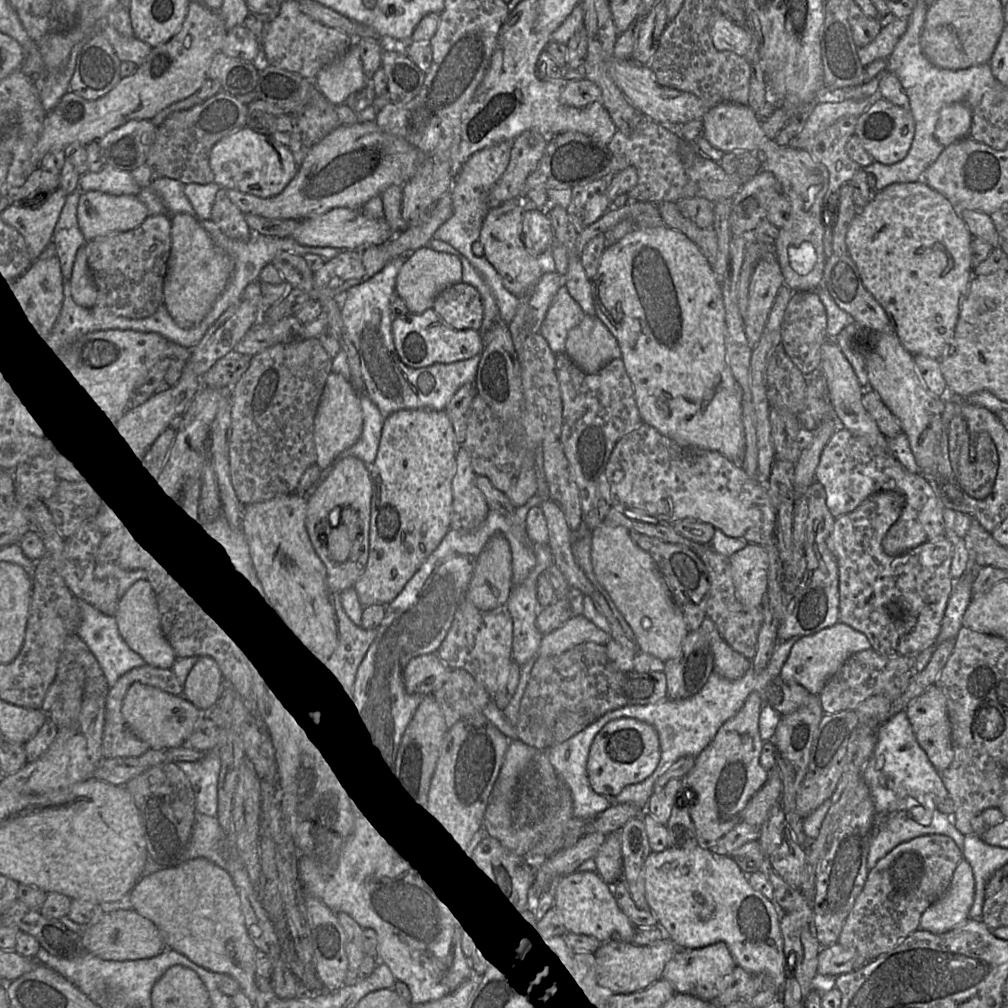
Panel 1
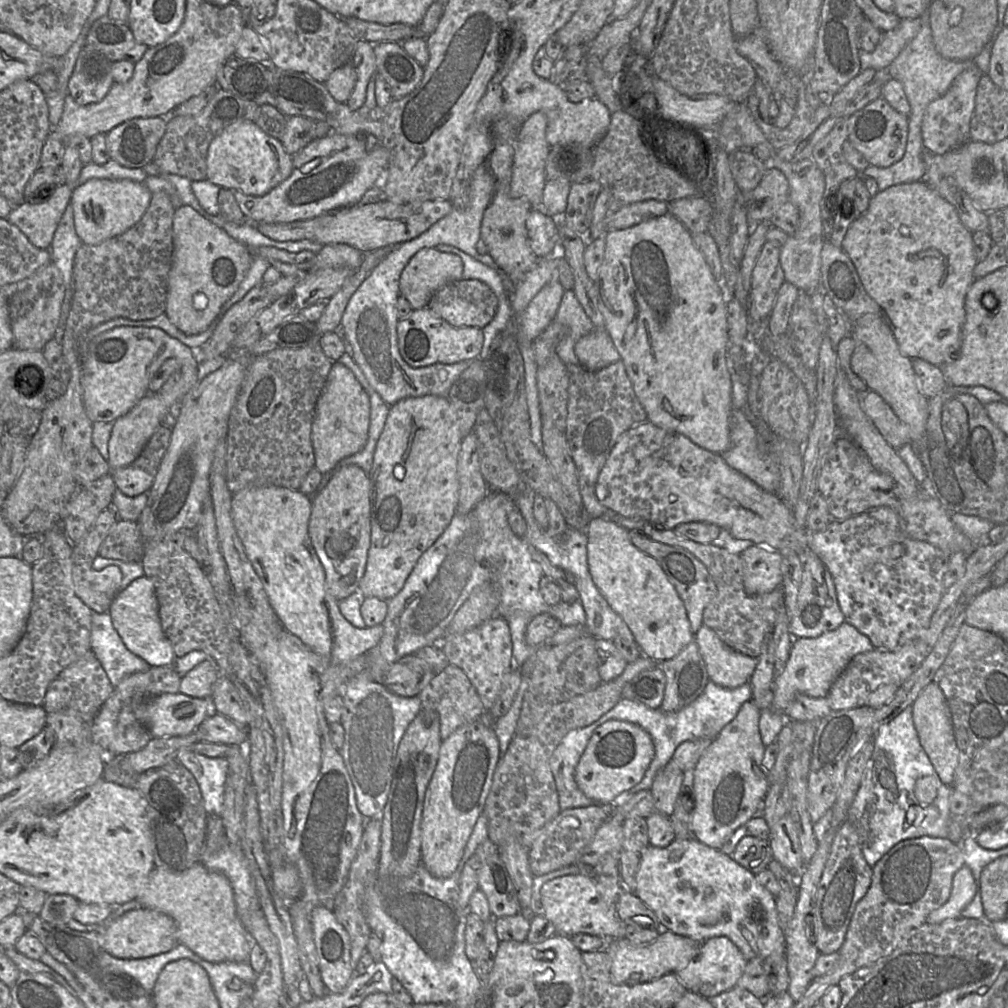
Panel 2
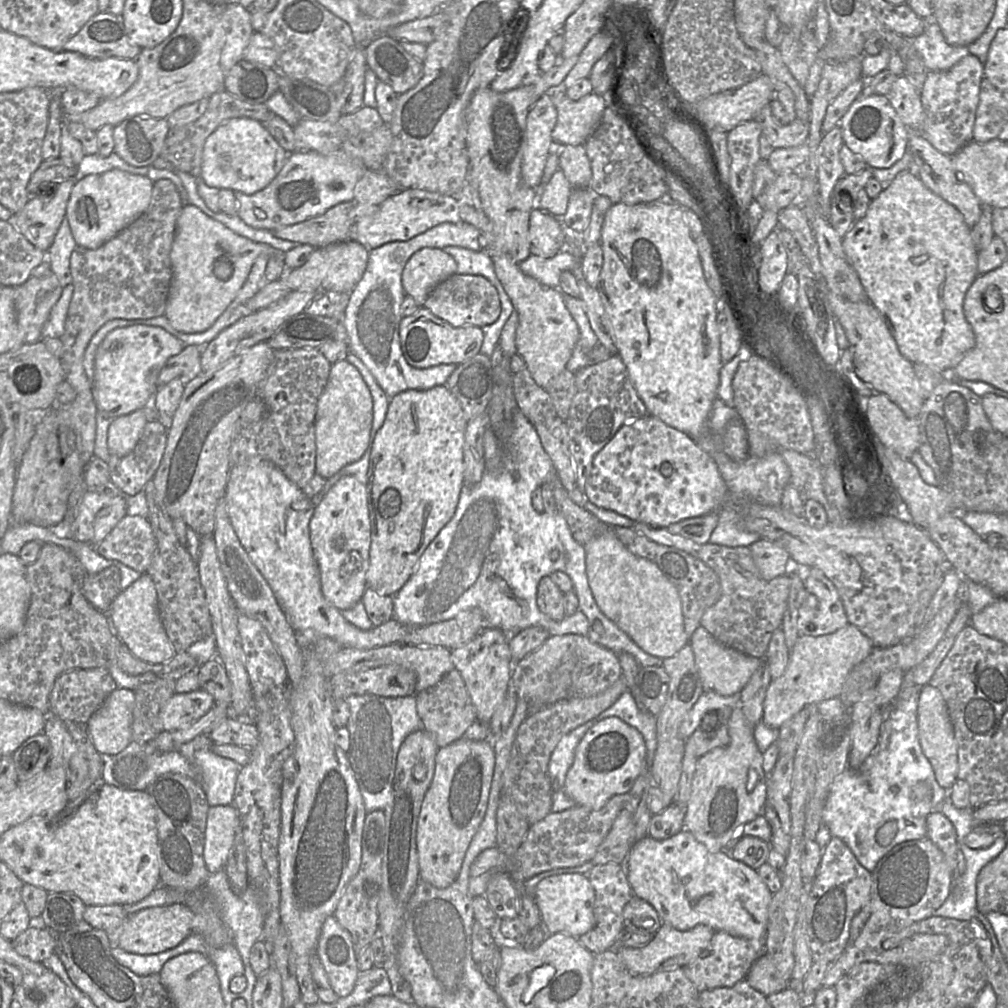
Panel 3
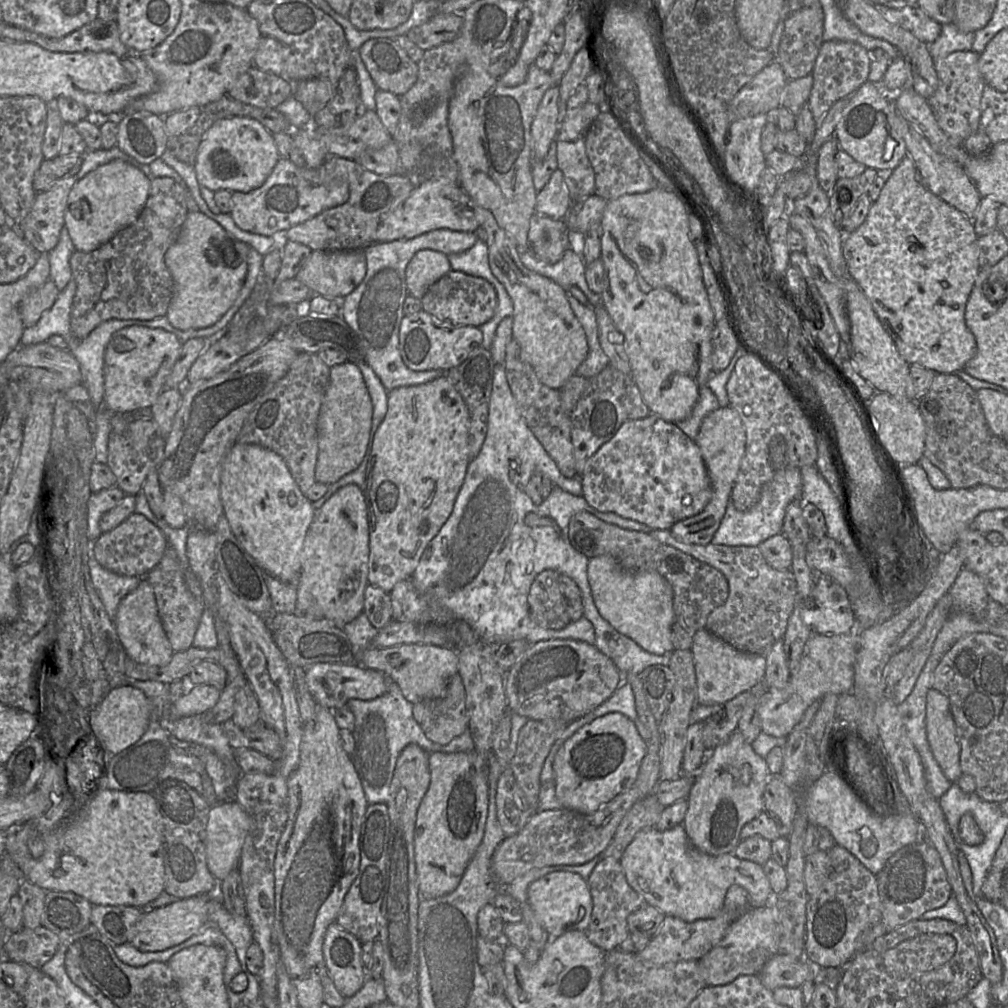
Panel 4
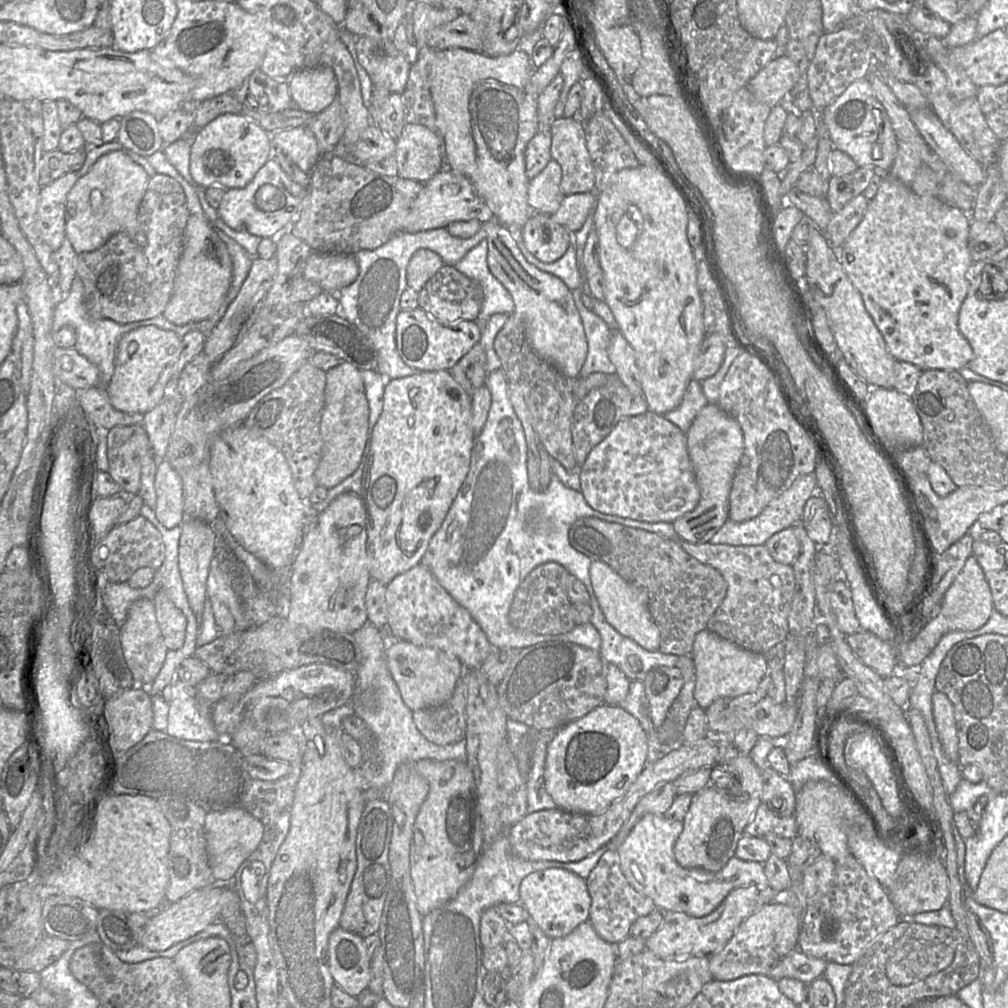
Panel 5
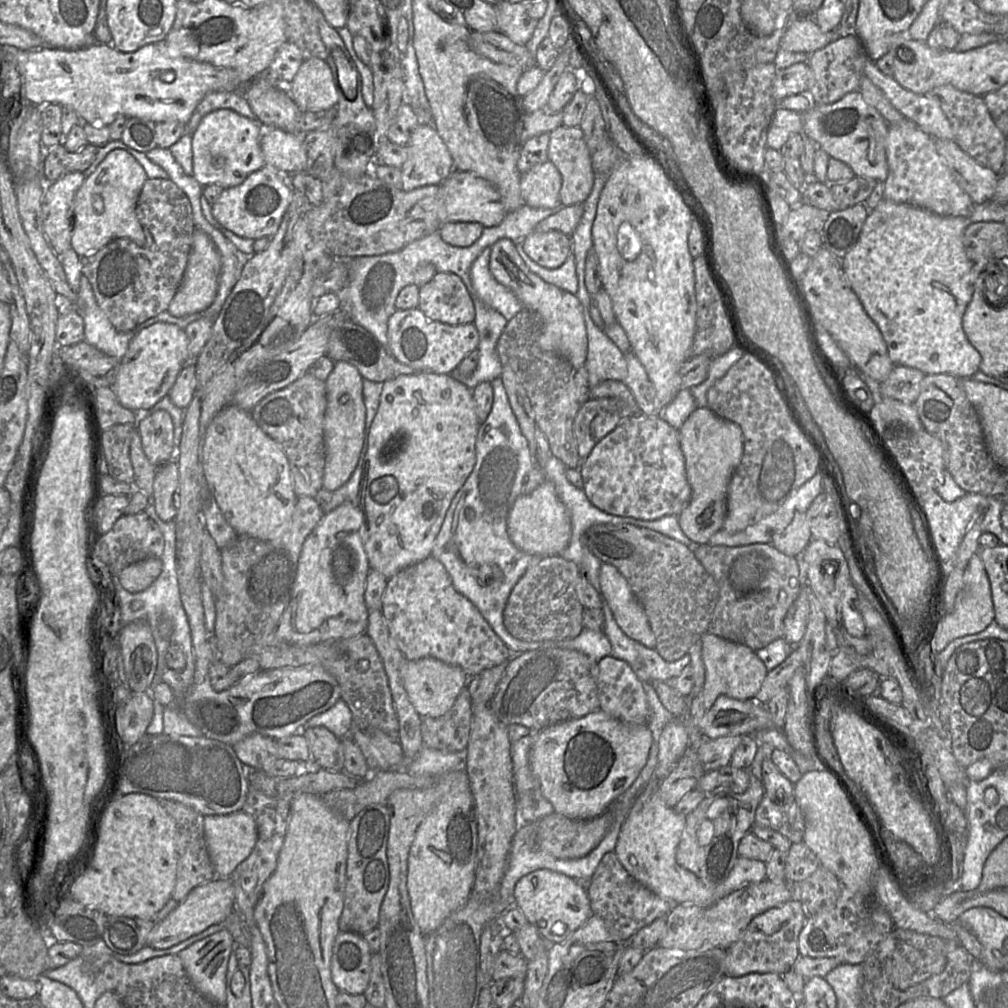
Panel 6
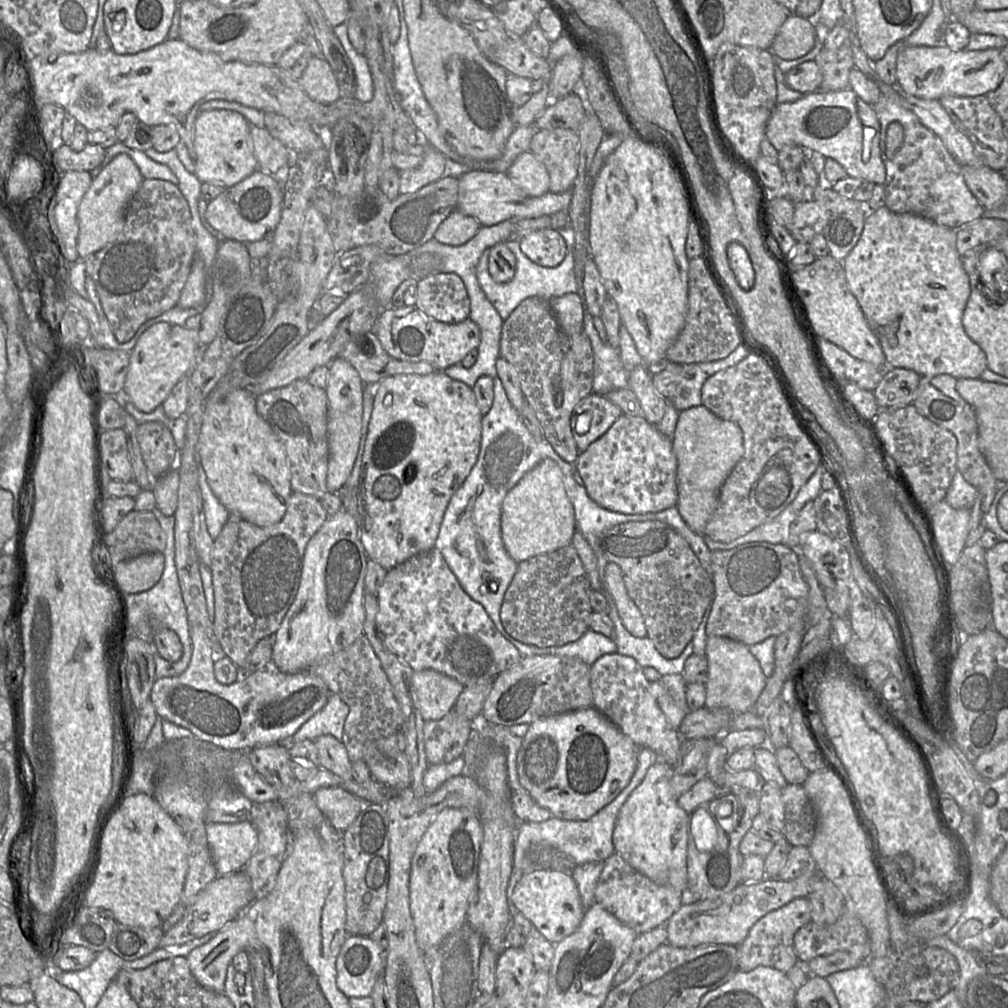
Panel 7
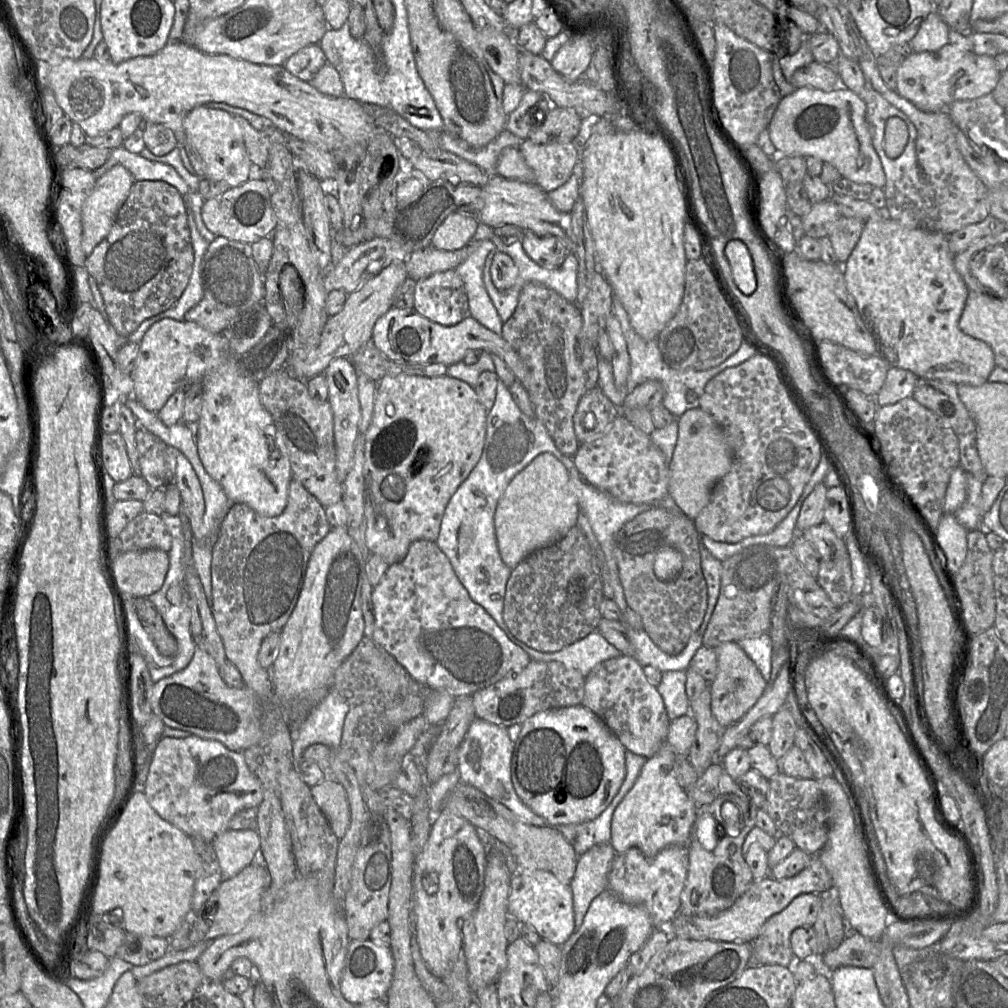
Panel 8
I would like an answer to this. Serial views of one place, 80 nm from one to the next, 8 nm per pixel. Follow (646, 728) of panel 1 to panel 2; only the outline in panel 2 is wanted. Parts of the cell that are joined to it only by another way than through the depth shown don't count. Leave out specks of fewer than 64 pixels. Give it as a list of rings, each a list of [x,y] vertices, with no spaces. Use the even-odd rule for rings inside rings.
[[[608,720],[595,729],[576,766],[575,781],[594,804],[610,804],[644,777],[655,755],[650,735],[636,724]]]

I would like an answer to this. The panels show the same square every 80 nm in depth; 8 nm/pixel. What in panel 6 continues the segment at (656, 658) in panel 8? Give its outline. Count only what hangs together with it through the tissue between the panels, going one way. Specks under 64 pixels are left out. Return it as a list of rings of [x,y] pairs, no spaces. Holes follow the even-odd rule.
[[[602,598],[601,609],[604,613],[602,632],[609,639],[612,648],[610,656],[628,663],[642,682],[668,681],[677,677],[690,663],[689,653],[676,661],[666,661],[655,649],[647,648],[629,638],[617,625],[604,598]]]

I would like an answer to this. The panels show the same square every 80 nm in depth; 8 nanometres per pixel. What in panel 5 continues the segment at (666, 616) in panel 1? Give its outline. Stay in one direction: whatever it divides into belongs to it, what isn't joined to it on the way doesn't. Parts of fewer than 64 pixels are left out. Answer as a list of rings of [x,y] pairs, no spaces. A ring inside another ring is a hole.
[[[592,561],[590,579],[598,604],[607,622],[621,635],[650,652],[659,651],[660,632],[648,609],[648,593],[644,588],[626,582],[602,561]]]

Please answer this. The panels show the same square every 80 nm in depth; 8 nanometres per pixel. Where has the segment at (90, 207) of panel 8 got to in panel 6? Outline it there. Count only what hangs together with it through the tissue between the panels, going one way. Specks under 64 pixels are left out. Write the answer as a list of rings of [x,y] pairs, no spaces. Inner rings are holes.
[[[122,149],[111,151],[96,170],[85,178],[73,203],[71,246],[80,256],[96,253],[117,238],[128,238],[139,246],[146,243],[136,206],[147,174],[138,161]]]

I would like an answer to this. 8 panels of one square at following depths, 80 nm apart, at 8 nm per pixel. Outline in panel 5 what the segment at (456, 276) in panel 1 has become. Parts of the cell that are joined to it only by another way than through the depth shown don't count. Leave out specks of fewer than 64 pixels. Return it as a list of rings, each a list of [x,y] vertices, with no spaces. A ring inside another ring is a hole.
[[[428,249],[418,250],[411,258],[407,269],[407,286],[420,292],[425,284],[444,266],[441,257]]]

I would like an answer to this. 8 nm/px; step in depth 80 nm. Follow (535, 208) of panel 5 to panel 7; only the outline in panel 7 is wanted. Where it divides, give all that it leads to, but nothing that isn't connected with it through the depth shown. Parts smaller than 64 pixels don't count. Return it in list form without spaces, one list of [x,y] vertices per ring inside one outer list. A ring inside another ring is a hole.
[[[530,151],[521,153],[506,174],[527,197],[539,197],[550,191],[547,168]]]

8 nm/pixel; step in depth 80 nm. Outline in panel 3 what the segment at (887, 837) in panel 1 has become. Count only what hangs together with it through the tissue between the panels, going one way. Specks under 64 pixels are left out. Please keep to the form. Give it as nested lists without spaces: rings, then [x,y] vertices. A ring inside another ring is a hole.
[[[865,765],[860,771],[846,770],[835,777],[830,788],[830,792],[822,812],[822,823],[825,824],[832,837],[841,839],[853,852],[858,862],[869,872],[873,871],[879,860],[885,856],[895,846],[912,840],[920,840],[927,837],[927,826],[925,818],[917,818],[917,809],[906,797],[905,792],[896,785],[891,785],[882,779],[880,774],[870,772]],[[889,821],[897,823],[897,833],[888,845],[880,845],[876,839],[877,831]]]

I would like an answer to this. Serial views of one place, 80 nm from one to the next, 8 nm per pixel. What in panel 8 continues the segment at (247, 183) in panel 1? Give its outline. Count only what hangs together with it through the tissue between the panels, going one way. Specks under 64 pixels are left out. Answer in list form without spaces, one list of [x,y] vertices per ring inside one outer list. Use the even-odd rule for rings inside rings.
[[[201,105],[185,116],[183,127],[205,164],[205,178],[236,187],[255,176],[256,167],[248,157],[241,129],[232,114]]]

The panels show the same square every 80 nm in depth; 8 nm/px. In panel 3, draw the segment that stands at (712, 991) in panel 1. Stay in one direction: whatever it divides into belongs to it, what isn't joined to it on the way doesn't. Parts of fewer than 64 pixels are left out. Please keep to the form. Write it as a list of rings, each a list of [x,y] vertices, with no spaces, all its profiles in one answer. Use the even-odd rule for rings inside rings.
[[[719,931],[714,933],[710,944],[700,956],[684,967],[684,973],[699,992],[720,987],[732,987],[738,981],[745,979],[753,963],[763,954],[765,954],[765,940],[750,940]]]

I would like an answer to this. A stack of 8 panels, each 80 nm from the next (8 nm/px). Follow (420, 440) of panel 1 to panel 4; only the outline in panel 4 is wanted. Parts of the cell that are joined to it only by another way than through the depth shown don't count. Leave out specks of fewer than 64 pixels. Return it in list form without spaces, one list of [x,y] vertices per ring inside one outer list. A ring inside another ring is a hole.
[[[446,374],[425,384],[388,392],[387,413],[374,435],[366,468],[366,489],[363,490],[369,522],[370,585],[390,593],[397,583],[412,578],[428,544],[450,517],[471,461],[468,448],[470,414]]]

